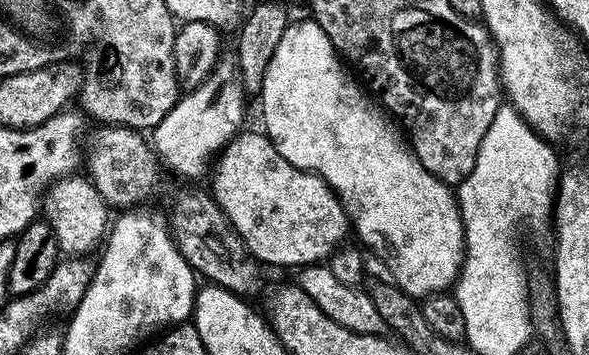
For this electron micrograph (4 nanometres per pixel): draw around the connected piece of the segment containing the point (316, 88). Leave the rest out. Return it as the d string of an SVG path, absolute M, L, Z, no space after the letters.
M314 20L306 21L290 21L286 29L283 30L281 41L277 44L277 50L273 54L271 65L268 66L264 83L260 86L259 96L261 96L261 106L263 108L264 131L277 150L281 152L281 156L285 156L285 160L289 160L289 164L293 164L298 170L309 170L312 174L317 174L320 178L326 180L328 186L338 194L339 201L343 203L343 211L347 213L348 219L353 223L354 233L356 230L359 233L360 240L387 265L388 272L392 274L390 277L393 282L404 293L410 294L416 300L422 300L432 294L454 287L462 271L465 257L463 220L459 217L459 204L456 195L452 193L446 182L439 182L416 160L409 149L408 143L403 139L402 133L398 131L388 113L374 100L374 97L362 86L360 81L356 80L355 82L350 74L346 72L346 65L340 58L332 41L325 36L323 30Z

